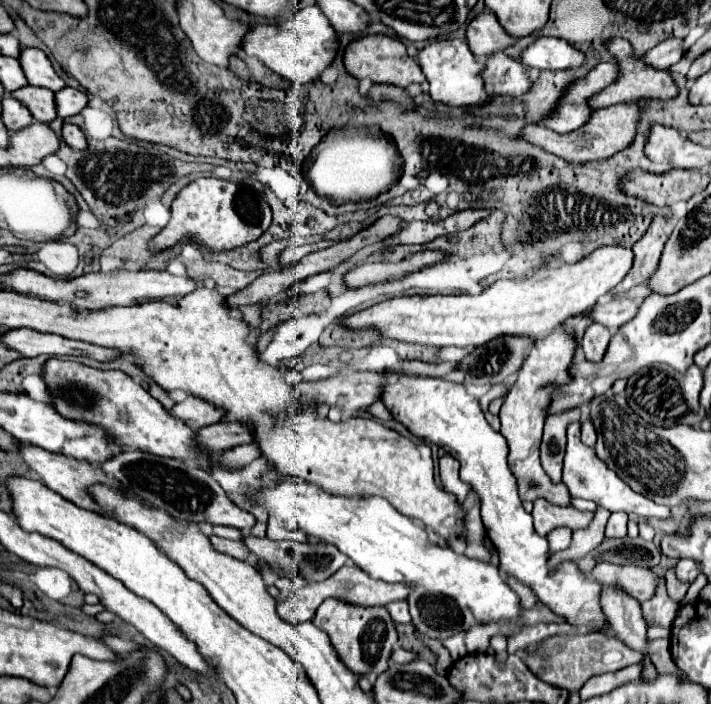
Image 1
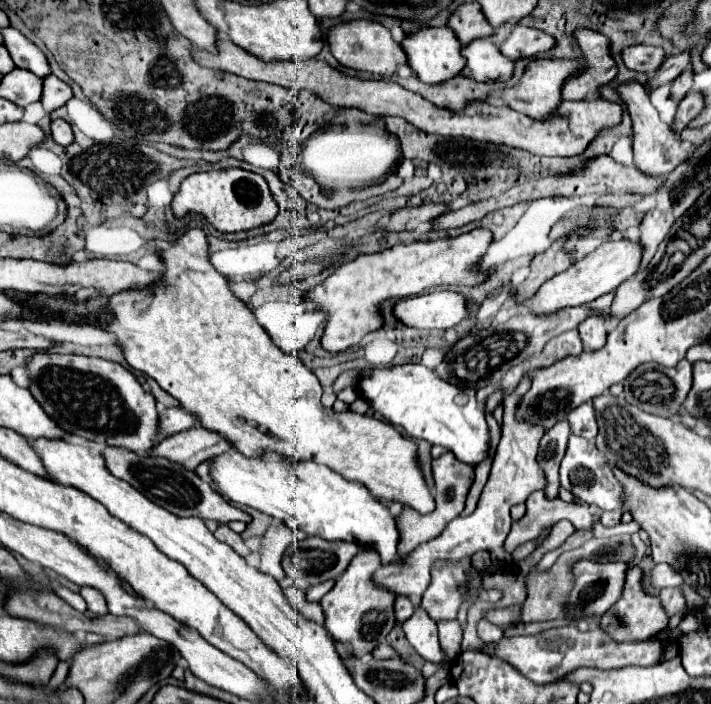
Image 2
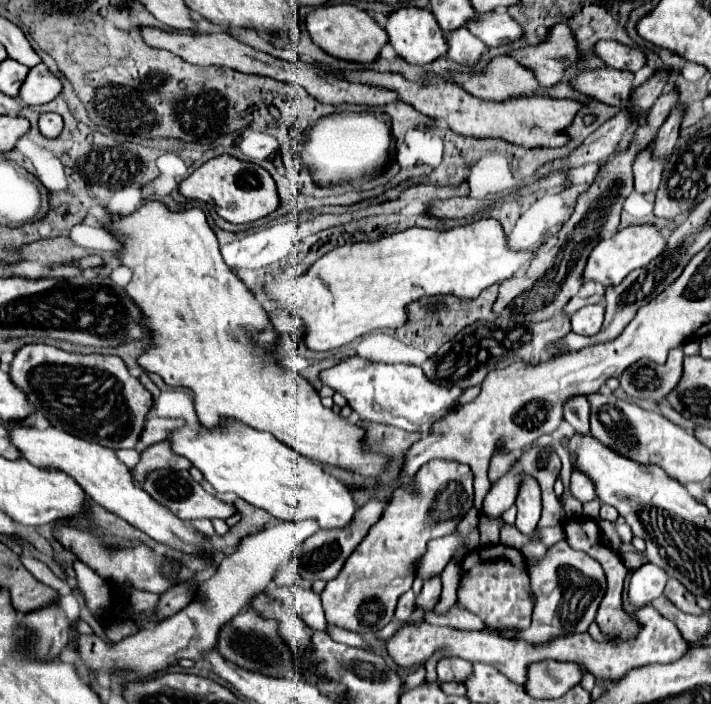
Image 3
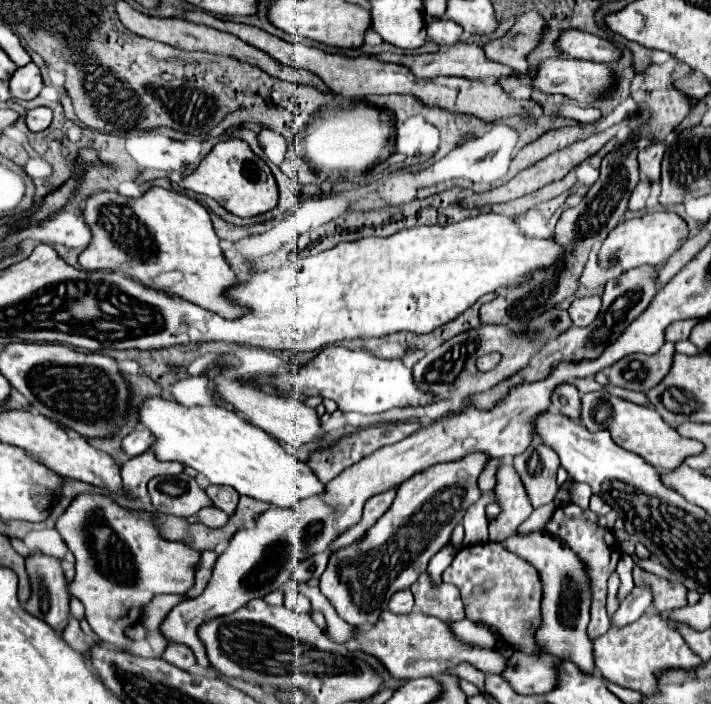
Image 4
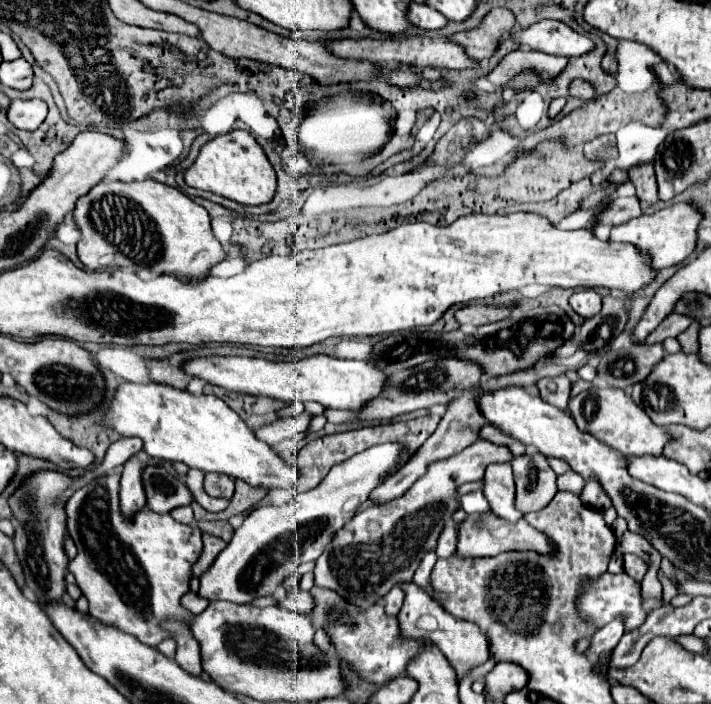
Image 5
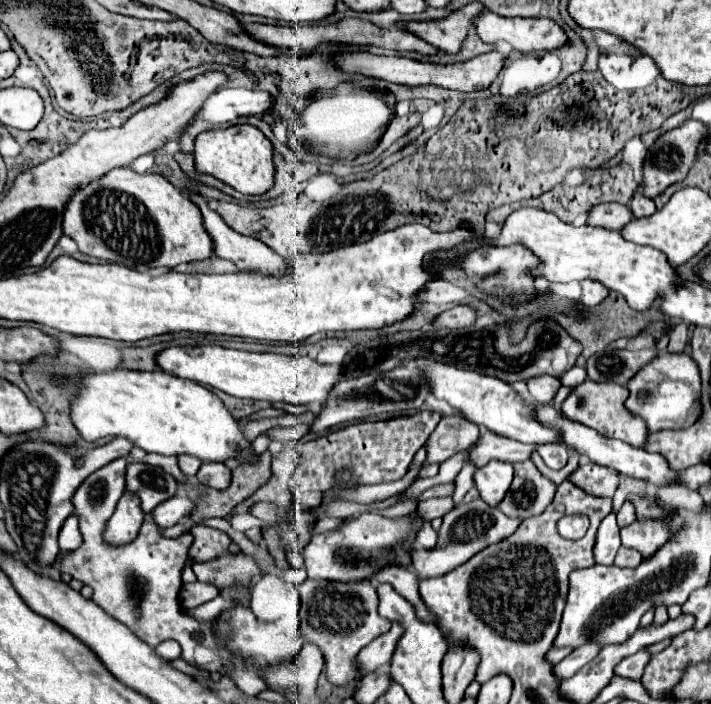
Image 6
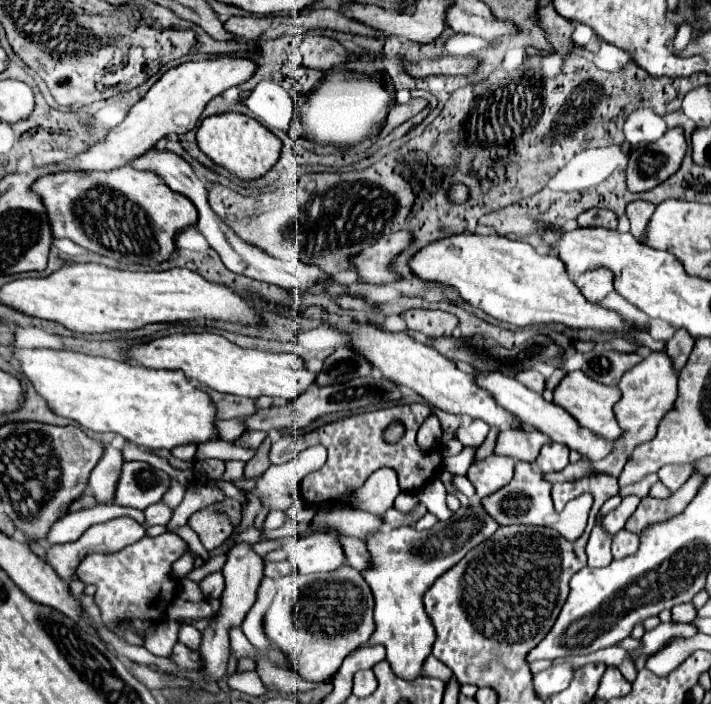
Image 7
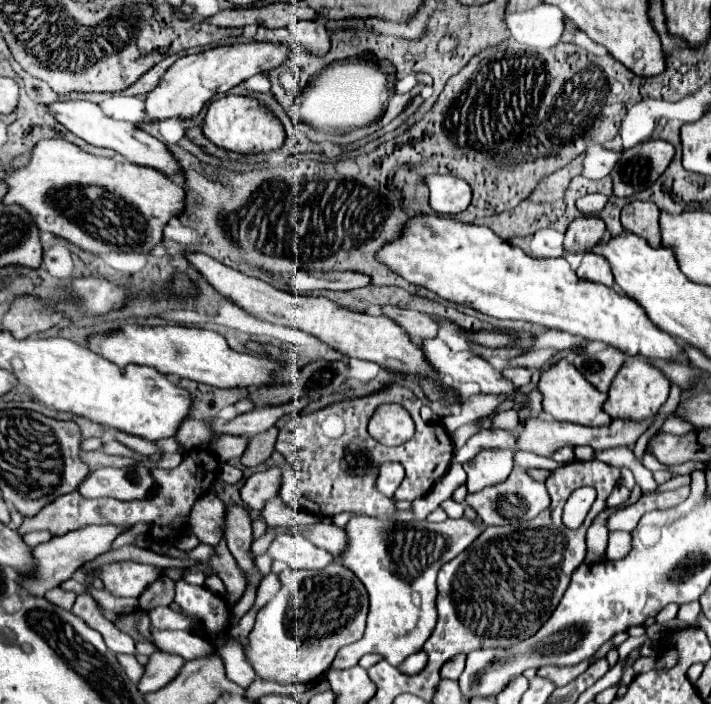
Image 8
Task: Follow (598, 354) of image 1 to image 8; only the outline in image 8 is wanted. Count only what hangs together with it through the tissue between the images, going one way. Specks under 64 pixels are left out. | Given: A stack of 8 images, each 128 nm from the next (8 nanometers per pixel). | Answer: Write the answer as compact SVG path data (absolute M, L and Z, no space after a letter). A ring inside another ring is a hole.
M586 252L584 254L584 260L576 272L582 280L588 280L588 282L598 282L598 284L604 284L604 286L612 286L614 284L614 276L610 272L610 264L598 256L598 254L592 254L592 252Z

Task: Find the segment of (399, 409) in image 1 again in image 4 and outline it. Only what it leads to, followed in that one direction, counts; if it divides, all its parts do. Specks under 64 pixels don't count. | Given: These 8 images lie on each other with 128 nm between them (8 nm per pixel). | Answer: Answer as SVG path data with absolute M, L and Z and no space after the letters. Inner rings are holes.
M328 346L324 348L310 364L302 366L296 374L282 374L272 378L258 378L260 384L272 384L276 388L292 388L296 392L302 392L304 396L316 396L332 398L342 412L358 412L358 414L382 414L392 408L408 408L408 406L426 406L432 402L432 394L422 392L412 376L412 370L408 370L400 360L382 360L366 350L348 350L344 346Z

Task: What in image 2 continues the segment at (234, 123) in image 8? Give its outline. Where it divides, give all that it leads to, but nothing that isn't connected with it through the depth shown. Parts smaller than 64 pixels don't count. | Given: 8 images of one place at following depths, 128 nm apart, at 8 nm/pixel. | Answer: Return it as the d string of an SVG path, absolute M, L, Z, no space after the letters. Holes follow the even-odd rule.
M240 168L198 172L188 176L172 200L172 212L176 218L186 214L202 214L218 232L246 232L272 222L278 214L268 184L262 176Z

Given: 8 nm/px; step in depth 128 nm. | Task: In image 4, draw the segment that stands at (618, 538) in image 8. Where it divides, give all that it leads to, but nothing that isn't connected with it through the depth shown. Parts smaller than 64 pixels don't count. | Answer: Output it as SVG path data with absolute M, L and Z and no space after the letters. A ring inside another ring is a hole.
M638 566L634 568L634 584L648 584L654 592L654 606L664 614L688 604L686 588L680 582L670 582L666 578L658 578L654 574L646 574Z

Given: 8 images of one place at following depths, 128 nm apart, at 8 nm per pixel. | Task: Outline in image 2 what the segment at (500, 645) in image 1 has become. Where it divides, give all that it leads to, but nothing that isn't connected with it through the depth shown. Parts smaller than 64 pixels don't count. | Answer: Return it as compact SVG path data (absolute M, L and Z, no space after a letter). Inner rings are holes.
M482 620L478 624L478 634L480 634L480 638L484 642L496 642L496 640L500 640L504 636L504 628L500 628L500 626L496 626L496 624L488 622L488 620Z

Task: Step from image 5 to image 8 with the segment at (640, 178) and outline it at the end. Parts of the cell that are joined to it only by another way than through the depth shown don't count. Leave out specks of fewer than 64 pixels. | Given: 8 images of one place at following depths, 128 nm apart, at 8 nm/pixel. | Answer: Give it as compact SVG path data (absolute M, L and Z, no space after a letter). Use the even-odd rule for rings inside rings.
M630 202L622 208L622 226L628 232L646 238L650 246L660 246L660 210L654 202Z

